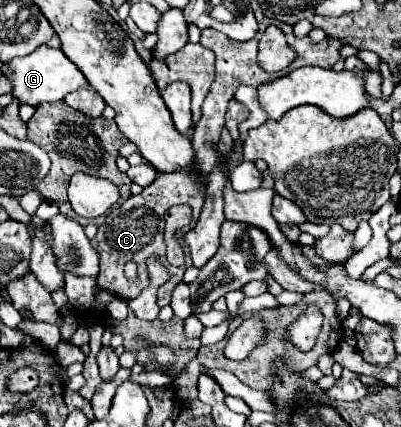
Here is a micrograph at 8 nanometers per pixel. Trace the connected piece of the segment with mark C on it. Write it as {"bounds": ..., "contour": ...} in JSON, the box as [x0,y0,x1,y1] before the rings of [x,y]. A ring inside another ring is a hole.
{"bounds":[92,29,342,301],"contour":[[[204,29],[204,31],[202,31],[202,41],[200,41],[200,43],[216,55],[216,69],[214,69],[216,77],[214,77],[214,83],[212,83],[212,87],[210,87],[210,93],[208,93],[206,99],[204,99],[204,105],[202,105],[202,119],[200,119],[198,125],[194,127],[194,135],[192,135],[194,159],[192,159],[192,163],[190,163],[186,169],[174,171],[174,173],[170,173],[170,175],[166,175],[166,177],[160,173],[160,175],[156,177],[156,181],[154,181],[150,187],[146,187],[140,195],[132,195],[122,207],[116,207],[116,209],[108,211],[106,223],[98,229],[96,237],[92,239],[92,245],[96,245],[96,251],[100,253],[100,281],[98,281],[100,289],[110,291],[110,293],[114,293],[114,295],[118,295],[120,299],[126,299],[126,301],[132,299],[132,297],[136,297],[136,295],[140,293],[140,289],[144,289],[144,287],[148,285],[148,275],[146,275],[146,265],[144,265],[144,261],[146,261],[150,255],[158,255],[162,261],[166,261],[167,263],[167,260],[164,259],[164,251],[162,251],[164,211],[170,209],[170,207],[174,207],[174,205],[178,205],[178,203],[186,203],[186,205],[192,207],[192,221],[190,221],[190,225],[188,225],[186,229],[192,229],[192,227],[196,225],[198,215],[200,215],[200,209],[202,209],[202,201],[204,201],[204,197],[206,197],[206,177],[208,177],[210,169],[216,165],[220,131],[222,131],[222,127],[224,127],[224,113],[226,113],[228,101],[230,101],[230,99],[234,97],[234,93],[236,93],[236,87],[240,87],[240,85],[260,87],[262,83],[270,83],[270,81],[274,81],[274,79],[278,79],[278,77],[288,75],[292,69],[306,67],[306,65],[308,65],[308,67],[332,67],[332,65],[340,59],[338,49],[342,47],[342,41],[330,41],[330,39],[324,39],[322,43],[314,45],[314,43],[308,41],[306,37],[304,37],[304,43],[302,43],[302,41],[296,41],[296,39],[292,37],[292,41],[290,41],[292,45],[290,45],[290,47],[296,51],[296,59],[294,59],[286,69],[282,69],[280,73],[266,73],[266,71],[260,69],[260,65],[258,65],[258,61],[256,61],[256,57],[258,57],[258,39],[252,39],[252,41],[246,41],[246,43],[238,43],[238,41],[228,39],[226,35],[222,35],[222,33],[218,33],[218,31]],[[128,261],[134,261],[134,263],[140,267],[138,283],[130,283],[130,281],[126,279],[126,275],[124,275],[124,263],[128,263]]]}

